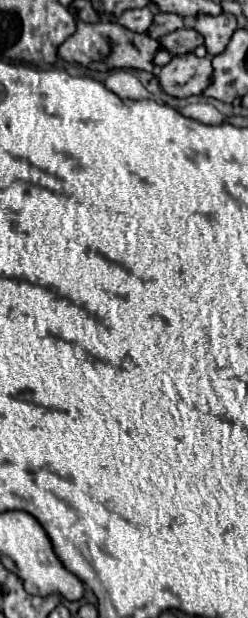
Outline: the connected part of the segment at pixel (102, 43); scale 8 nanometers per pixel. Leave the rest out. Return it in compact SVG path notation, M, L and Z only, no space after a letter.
M78 21L76 33L70 35L60 47L58 57L70 63L80 63L90 71L106 73L112 69L140 69L152 71L152 57L160 49L160 43L144 33L132 33L118 23L82 23Z

